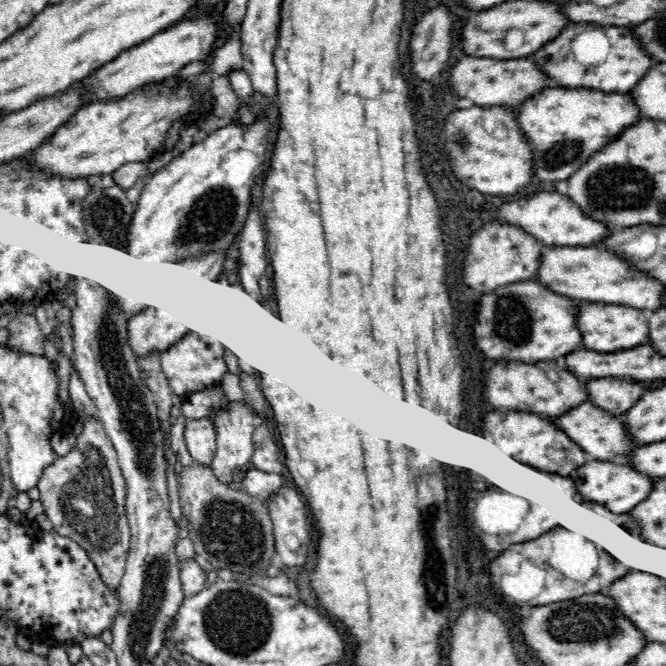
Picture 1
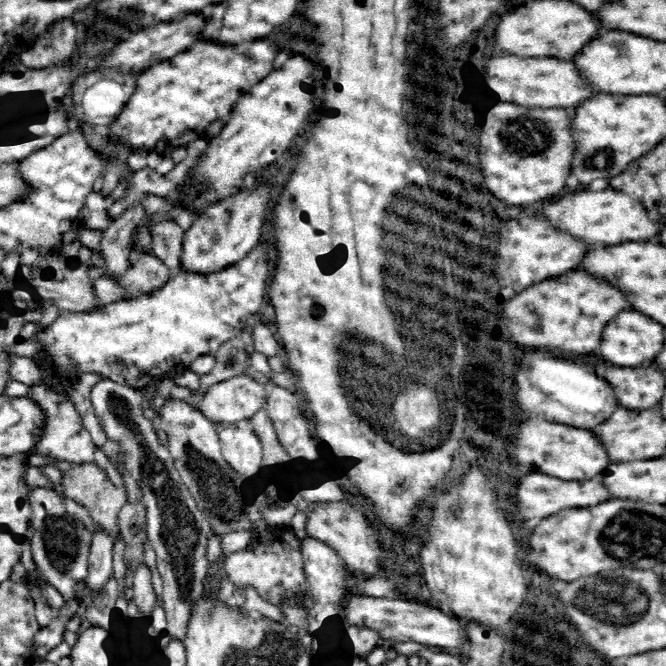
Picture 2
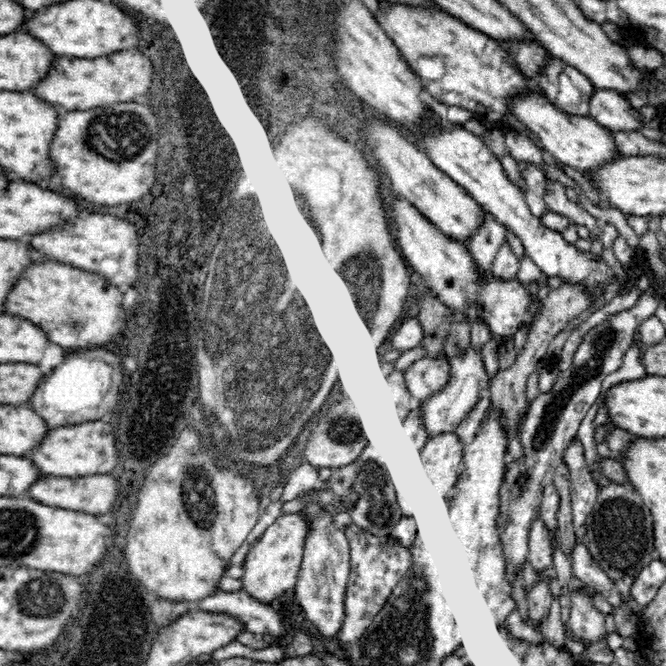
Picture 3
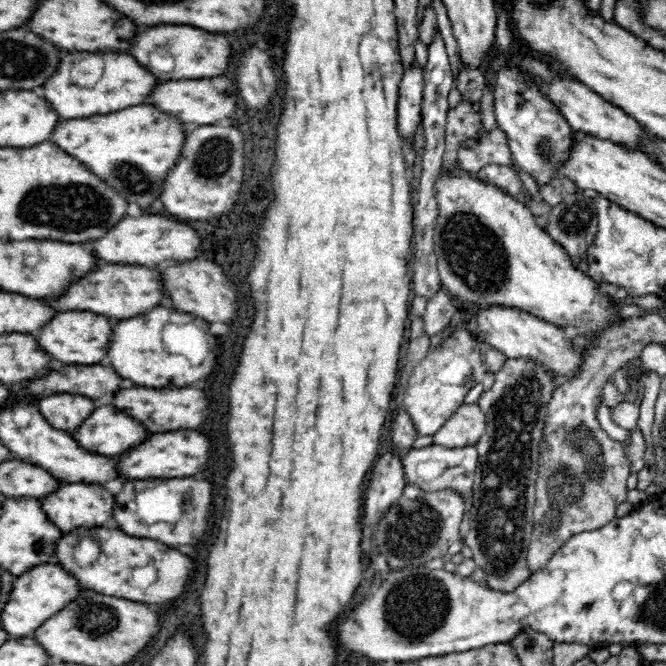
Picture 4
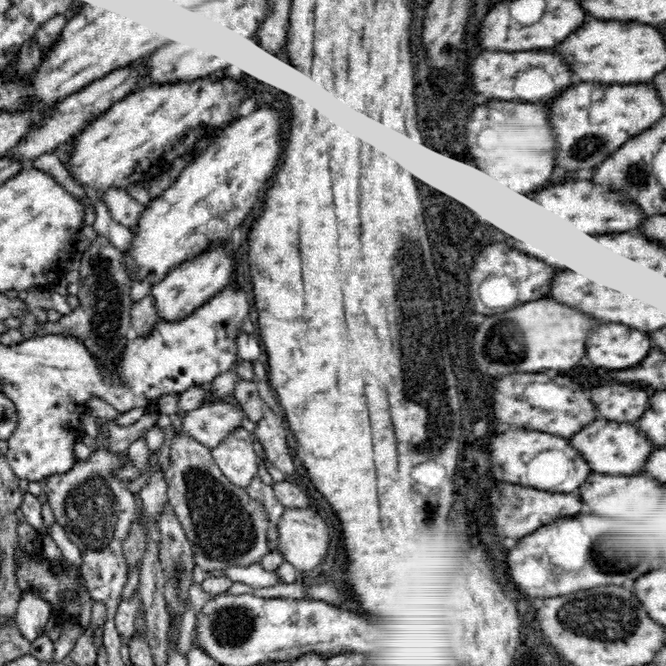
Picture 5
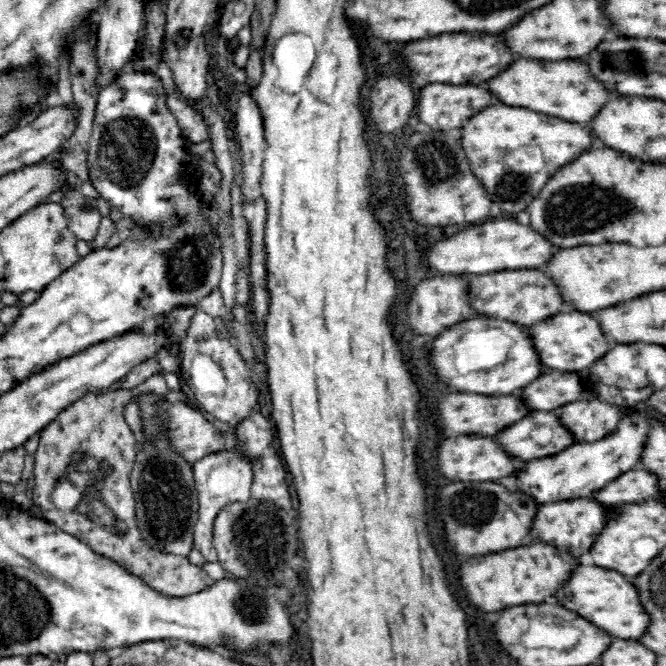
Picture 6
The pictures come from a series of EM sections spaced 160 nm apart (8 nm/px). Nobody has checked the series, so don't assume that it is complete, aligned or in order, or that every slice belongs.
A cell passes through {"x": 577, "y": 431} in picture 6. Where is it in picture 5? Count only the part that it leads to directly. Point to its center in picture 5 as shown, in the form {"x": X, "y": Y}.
{"x": 622, "y": 404}

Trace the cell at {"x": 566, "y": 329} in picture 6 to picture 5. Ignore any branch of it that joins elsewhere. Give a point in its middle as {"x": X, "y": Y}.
{"x": 612, "y": 347}

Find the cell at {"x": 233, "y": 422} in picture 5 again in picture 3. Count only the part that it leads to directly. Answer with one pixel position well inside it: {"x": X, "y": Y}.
{"x": 424, "y": 379}

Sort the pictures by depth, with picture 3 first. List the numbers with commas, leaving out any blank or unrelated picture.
3, 2, 5, 1, 4, 6

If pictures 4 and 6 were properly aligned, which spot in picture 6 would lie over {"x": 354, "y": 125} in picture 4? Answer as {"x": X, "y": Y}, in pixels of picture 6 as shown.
{"x": 311, "y": 125}

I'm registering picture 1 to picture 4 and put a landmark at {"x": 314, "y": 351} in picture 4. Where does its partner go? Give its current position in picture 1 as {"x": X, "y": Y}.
{"x": 363, "y": 326}

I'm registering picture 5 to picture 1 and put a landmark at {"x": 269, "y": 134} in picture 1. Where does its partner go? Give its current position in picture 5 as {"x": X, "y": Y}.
{"x": 257, "y": 160}

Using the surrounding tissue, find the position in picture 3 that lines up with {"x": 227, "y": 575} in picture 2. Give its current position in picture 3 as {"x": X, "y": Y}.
{"x": 425, "y": 581}

